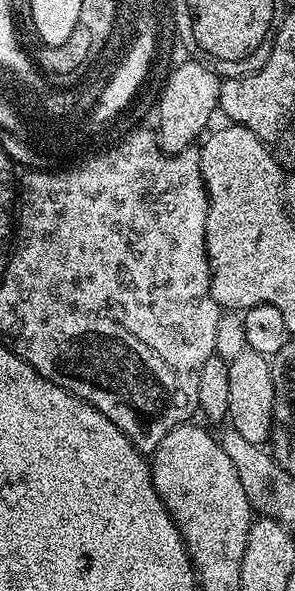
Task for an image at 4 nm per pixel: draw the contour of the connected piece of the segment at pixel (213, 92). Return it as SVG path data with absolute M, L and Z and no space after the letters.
M201 60L189 61L182 62L179 66L177 63L170 70L158 100L159 116L156 125L162 134L158 147L166 154L178 154L182 150L191 149L207 133L211 125L210 117L218 110L218 97L222 87L219 75Z

